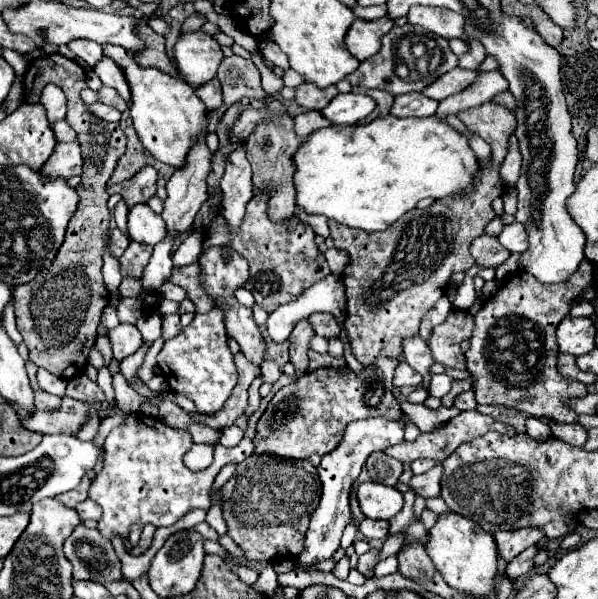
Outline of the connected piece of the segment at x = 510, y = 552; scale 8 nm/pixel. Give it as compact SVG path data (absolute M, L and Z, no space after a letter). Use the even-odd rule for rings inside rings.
M522 528L520 532L494 532L498 554L504 558L504 562L510 562L522 550L526 550L532 544L538 544L542 538L544 536L540 536L538 528Z

